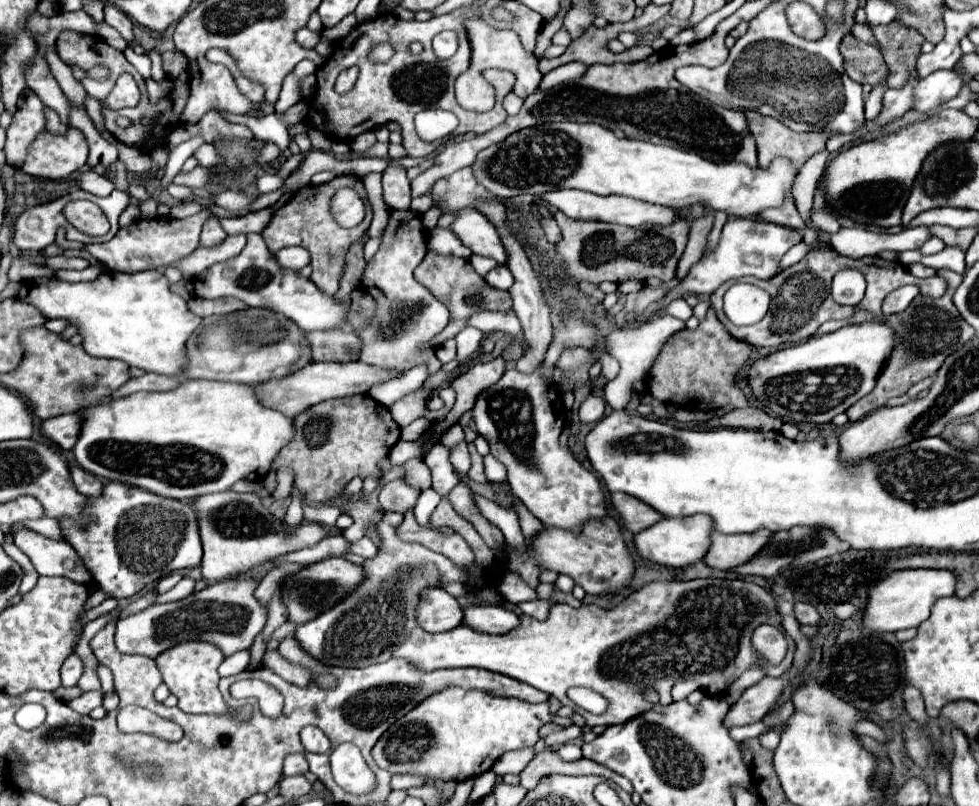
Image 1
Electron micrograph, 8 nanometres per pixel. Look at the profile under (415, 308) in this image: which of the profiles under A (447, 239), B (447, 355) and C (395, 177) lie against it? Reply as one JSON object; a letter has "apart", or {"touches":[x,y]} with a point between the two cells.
{"A":{"touches":[425,243]},"B":{"touches":[436,356]},"C":{"touches":[399,209]}}

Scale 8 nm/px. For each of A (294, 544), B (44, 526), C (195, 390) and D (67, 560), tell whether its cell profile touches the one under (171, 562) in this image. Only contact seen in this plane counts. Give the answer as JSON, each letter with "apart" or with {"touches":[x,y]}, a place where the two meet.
{"A":{"touches":[199,530]},"B":{"touches":[60,529]},"C":{"touches":[147,490]},"D":{"touches":[80,559]}}

